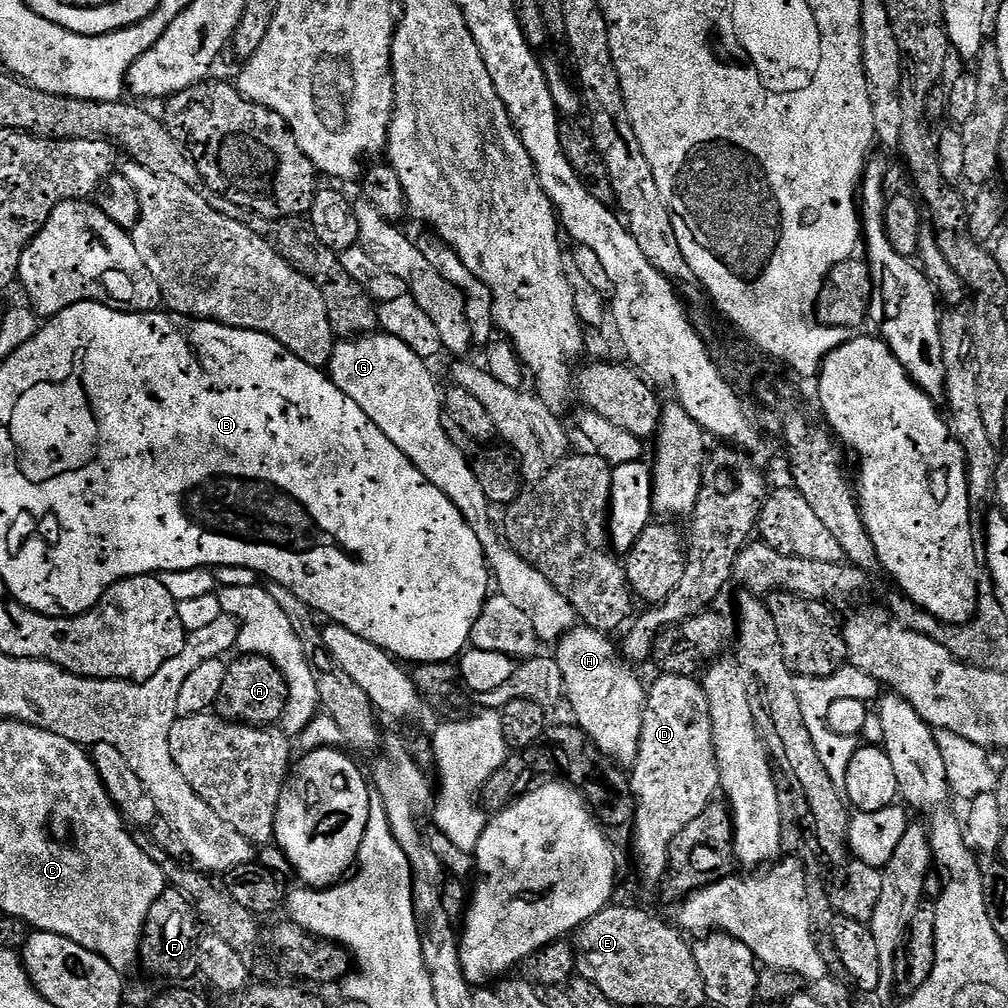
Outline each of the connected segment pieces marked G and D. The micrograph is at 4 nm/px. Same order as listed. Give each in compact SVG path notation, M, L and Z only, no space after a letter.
M369 334L341 339L333 347L332 357L328 360L326 371L331 376L334 386L338 386L338 390L342 390L342 394L346 394L346 398L354 398L354 402L358 402L358 406L362 406L362 414L366 414L366 418L370 418L370 422L374 422L374 426L378 426L378 430L382 430L382 434L386 434L386 438L390 438L390 442L394 442L394 446L398 446L398 450L402 450L402 454L406 454L406 458L410 458L412 465L431 484L438 486L438 490L442 490L442 494L446 494L446 498L450 498L450 502L454 502L454 506L460 511L462 518L466 518L470 530L474 530L474 534L478 534L478 542L482 542L484 557L488 560L495 587L496 584L500 587L497 588L499 595L510 598L510 602L514 602L514 606L518 606L518 610L522 610L522 614L526 614L526 618L530 618L530 626L534 626L537 641L559 641L561 636L577 627L576 611L570 606L570 602L566 602L566 598L562 598L562 594L558 594L558 590L554 590L554 586L546 578L546 574L542 574L537 568L530 566L530 562L523 560L508 545L497 521L496 524L492 521L493 509L488 503L486 494L482 494L482 486L478 486L478 478L474 478L474 470L469 457L458 446L454 446L454 442L448 437L446 430L442 430L442 418L446 415L442 407L442 388L440 392L428 367L425 360L418 358L418 354L414 354L414 350L410 350L410 346L406 346L406 342L387 334Z
M667 674L659 677L646 692L644 702L644 717L642 718L642 734L640 735L640 745L638 746L638 754L636 755L636 763L631 765L630 779L632 781L632 797L636 799L636 815L634 823L631 825L632 832L632 848L636 852L640 852L643 848L660 848L661 865L667 866L671 862L670 848L674 843L674 838L685 829L686 824L693 822L702 811L706 810L708 804L713 803L717 799L718 793L721 791L719 764L715 760L714 734L711 732L711 714L710 705L704 693L704 685L699 679L691 676L669 676Z

